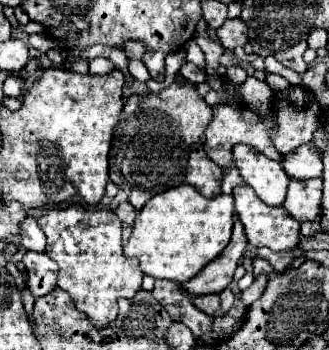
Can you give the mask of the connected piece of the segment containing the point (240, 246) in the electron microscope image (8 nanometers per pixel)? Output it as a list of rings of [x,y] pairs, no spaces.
[[[234,217],[234,231],[232,231],[230,245],[222,251],[222,255],[218,255],[210,265],[206,265],[202,273],[198,273],[194,279],[180,285],[180,289],[186,291],[190,297],[220,293],[230,285],[246,245],[248,241],[246,241],[246,233],[242,233],[242,223],[238,221],[238,217]]]

